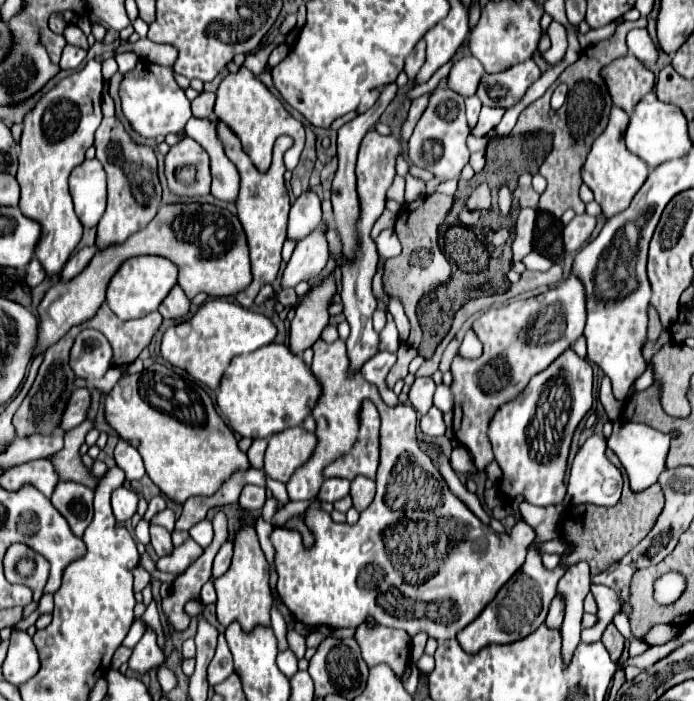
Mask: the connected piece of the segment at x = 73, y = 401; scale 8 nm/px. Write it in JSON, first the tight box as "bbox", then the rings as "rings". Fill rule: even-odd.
{"bbox":[62,387,90,431],"rings":[[[82,387],[82,389],[74,389],[68,401],[68,407],[64,411],[62,417],[62,429],[70,431],[74,427],[78,427],[86,417],[88,417],[88,409],[90,409],[90,387]]]}

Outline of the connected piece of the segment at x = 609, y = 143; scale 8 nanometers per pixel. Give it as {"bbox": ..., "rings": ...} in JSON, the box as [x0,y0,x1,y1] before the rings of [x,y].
{"bbox":[582,107,648,219],"rings":[[[612,107],[612,115],[610,115],[610,121],[608,121],[608,127],[594,141],[592,151],[588,153],[588,159],[586,159],[584,167],[582,167],[582,179],[592,189],[594,199],[600,203],[602,213],[608,219],[612,215],[624,211],[630,205],[632,197],[636,195],[636,191],[640,189],[640,185],[648,177],[648,165],[640,157],[630,153],[626,149],[626,145],[624,145],[624,129],[626,127],[628,127],[628,115],[622,109]]]}

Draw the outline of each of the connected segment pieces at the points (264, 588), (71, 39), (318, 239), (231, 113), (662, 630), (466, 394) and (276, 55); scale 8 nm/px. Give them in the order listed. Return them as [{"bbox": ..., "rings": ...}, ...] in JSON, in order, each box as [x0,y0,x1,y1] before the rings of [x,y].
[{"bbox":[214,511,272,631],"rings":[[[246,511],[240,515],[240,525],[234,531],[234,557],[230,569],[214,579],[214,587],[218,593],[218,621],[226,627],[232,621],[238,621],[244,631],[250,631],[254,625],[270,625],[270,609],[272,609],[272,591],[270,591],[270,565],[260,549],[256,535],[256,515],[248,515]]]},{"bbox":[64,25,88,49],"rings":[[[66,25],[66,29],[64,29],[64,37],[66,37],[66,41],[68,41],[68,43],[72,43],[72,45],[88,49],[86,35],[84,35],[76,25]]]},{"bbox":[280,229,328,287],"rings":[[[314,229],[308,237],[300,239],[290,261],[284,267],[280,287],[296,287],[300,281],[314,279],[324,265],[328,263],[328,243],[324,237],[324,229]]]},{"bbox":[216,67,304,171],"rings":[[[240,67],[236,73],[228,73],[220,83],[216,95],[216,117],[228,123],[232,131],[240,137],[242,147],[256,169],[268,171],[268,165],[272,163],[272,145],[280,135],[290,135],[294,139],[290,153],[300,153],[304,149],[304,125],[284,109],[280,99],[272,95],[272,91],[250,69]]]},{"bbox":[643,624,677,645],"rings":[[[660,624],[654,626],[643,640],[650,645],[662,645],[677,635],[677,626],[670,624]]]},{"bbox":[452,275,586,471],"rings":[[[570,275],[558,287],[548,293],[530,297],[526,301],[514,301],[500,309],[488,309],[474,321],[474,333],[484,345],[480,359],[468,361],[456,357],[452,361],[454,383],[454,435],[474,453],[476,469],[484,471],[492,461],[492,443],[488,441],[488,425],[500,409],[500,405],[516,399],[536,373],[544,371],[564,349],[572,347],[582,335],[586,323],[584,287]]]},{"bbox":[268,45,290,68],"rings":[[[281,45],[276,47],[270,54],[268,58],[268,64],[271,68],[278,65],[289,53],[290,47],[286,45]]]}]

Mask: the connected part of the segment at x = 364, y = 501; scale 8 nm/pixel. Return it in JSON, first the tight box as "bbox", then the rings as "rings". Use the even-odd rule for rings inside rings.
{"bbox":[350,477,376,513],"rings":[[[356,477],[356,479],[352,481],[350,495],[352,495],[354,507],[356,507],[360,513],[372,503],[374,493],[376,493],[376,485],[374,485],[372,479],[368,479],[368,477]]]}

